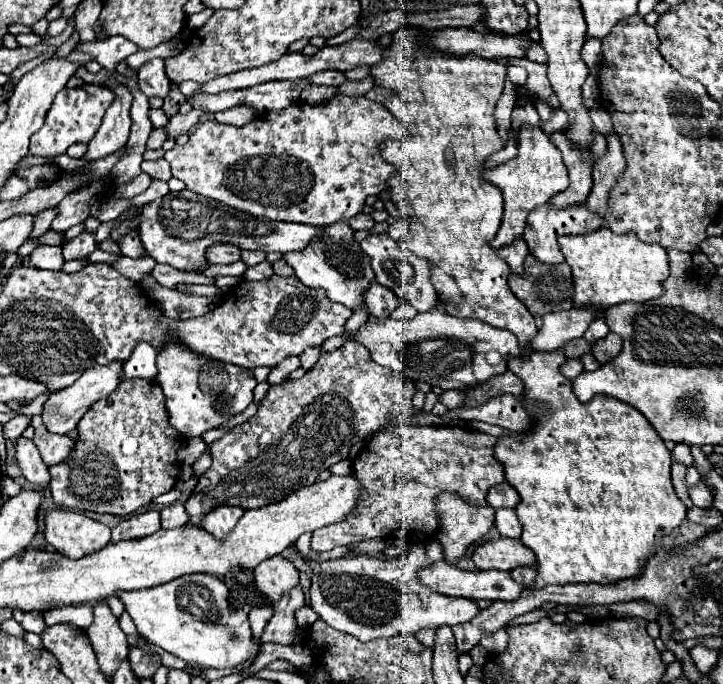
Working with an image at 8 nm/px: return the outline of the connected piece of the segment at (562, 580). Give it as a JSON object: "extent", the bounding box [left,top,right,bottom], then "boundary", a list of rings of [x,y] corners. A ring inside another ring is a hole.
{"extent":[494,349,686,587],"boundary":[[[564,349],[552,353],[526,351],[526,357],[508,357],[508,371],[524,383],[522,397],[540,411],[532,411],[534,425],[524,433],[522,441],[498,437],[494,455],[504,467],[506,481],[518,491],[520,501],[516,515],[522,523],[520,541],[536,553],[538,577],[534,587],[566,585],[566,583],[600,583],[608,585],[640,573],[640,559],[654,555],[656,543],[676,529],[686,507],[676,497],[670,481],[670,451],[658,437],[646,417],[632,405],[596,395],[588,403],[580,403],[572,391],[572,381],[560,373],[566,361]]]}

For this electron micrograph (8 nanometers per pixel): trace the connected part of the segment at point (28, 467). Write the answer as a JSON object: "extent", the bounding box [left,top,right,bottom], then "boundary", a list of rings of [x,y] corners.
{"extent":[16,437,50,489],"boundary":[[[24,437],[18,439],[16,459],[18,459],[18,467],[22,469],[22,475],[26,477],[26,481],[34,483],[38,489],[44,489],[48,485],[50,481],[48,467],[44,465],[36,445],[30,439],[24,439]]]}

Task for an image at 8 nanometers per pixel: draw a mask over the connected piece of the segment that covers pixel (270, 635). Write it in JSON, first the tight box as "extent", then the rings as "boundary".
{"extent":[262,585,304,645],"boundary":[[[296,585],[290,591],[286,591],[276,603],[274,603],[274,615],[268,621],[262,641],[264,643],[282,643],[282,645],[292,645],[294,631],[296,631],[296,621],[294,621],[294,611],[304,605],[304,593],[302,587]]]}

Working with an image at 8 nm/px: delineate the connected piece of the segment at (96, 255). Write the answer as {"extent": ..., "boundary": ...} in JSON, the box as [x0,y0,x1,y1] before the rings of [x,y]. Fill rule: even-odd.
{"extent":[87,249,122,263],"boundary":[[[97,249],[92,254],[90,254],[87,257],[87,259],[89,263],[97,263],[97,262],[112,263],[112,261],[116,261],[116,259],[119,259],[120,257],[122,257],[122,254],[114,255],[112,253],[102,251],[101,249]]]}

